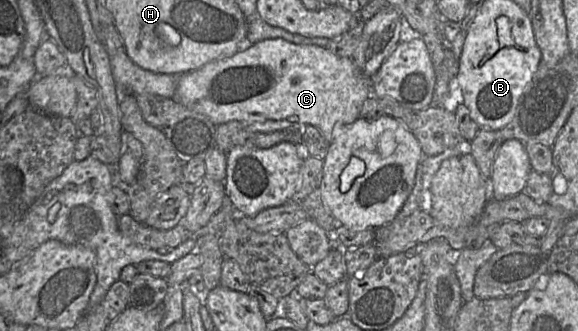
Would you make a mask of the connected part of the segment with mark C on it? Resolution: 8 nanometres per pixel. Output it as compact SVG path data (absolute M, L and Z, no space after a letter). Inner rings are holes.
M282 38L259 41L232 56L215 59L202 67L182 73L174 99L187 109L206 116L215 125L239 121L252 132L269 133L292 126L315 126L327 142L337 123L350 124L359 118L363 102L372 95L371 78L357 69L348 57L339 57L327 47L295 44Z

